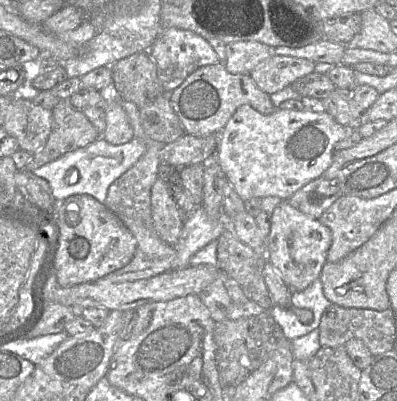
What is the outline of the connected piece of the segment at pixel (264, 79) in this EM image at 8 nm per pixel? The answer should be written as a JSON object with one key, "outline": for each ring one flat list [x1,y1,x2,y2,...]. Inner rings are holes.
{"outline":[[273,55,257,65,249,76,259,89,271,95,314,72,314,67,314,62,304,58]]}

